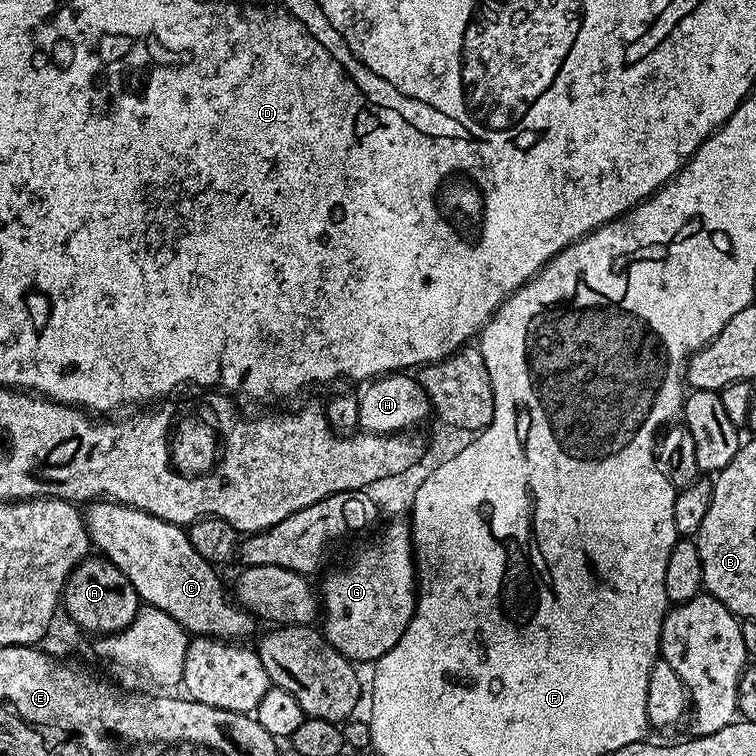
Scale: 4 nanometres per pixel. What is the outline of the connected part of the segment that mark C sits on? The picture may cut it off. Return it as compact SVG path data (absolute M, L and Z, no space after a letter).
M107 498L91 501L82 515L91 547L130 578L147 607L170 614L189 634L211 634L236 642L251 630L252 613L244 611L231 595L224 596L224 584L216 577L217 569L195 552L181 525Z

